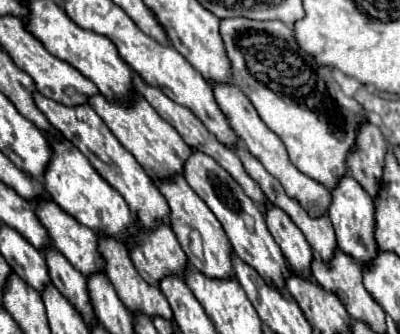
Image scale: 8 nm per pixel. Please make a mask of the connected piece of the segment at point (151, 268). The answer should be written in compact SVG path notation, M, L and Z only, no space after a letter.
M166 223L164 227L156 227L156 231L144 231L144 227L140 227L140 243L132 247L130 259L150 285L158 285L168 273L182 275L182 269L188 263L176 235Z

